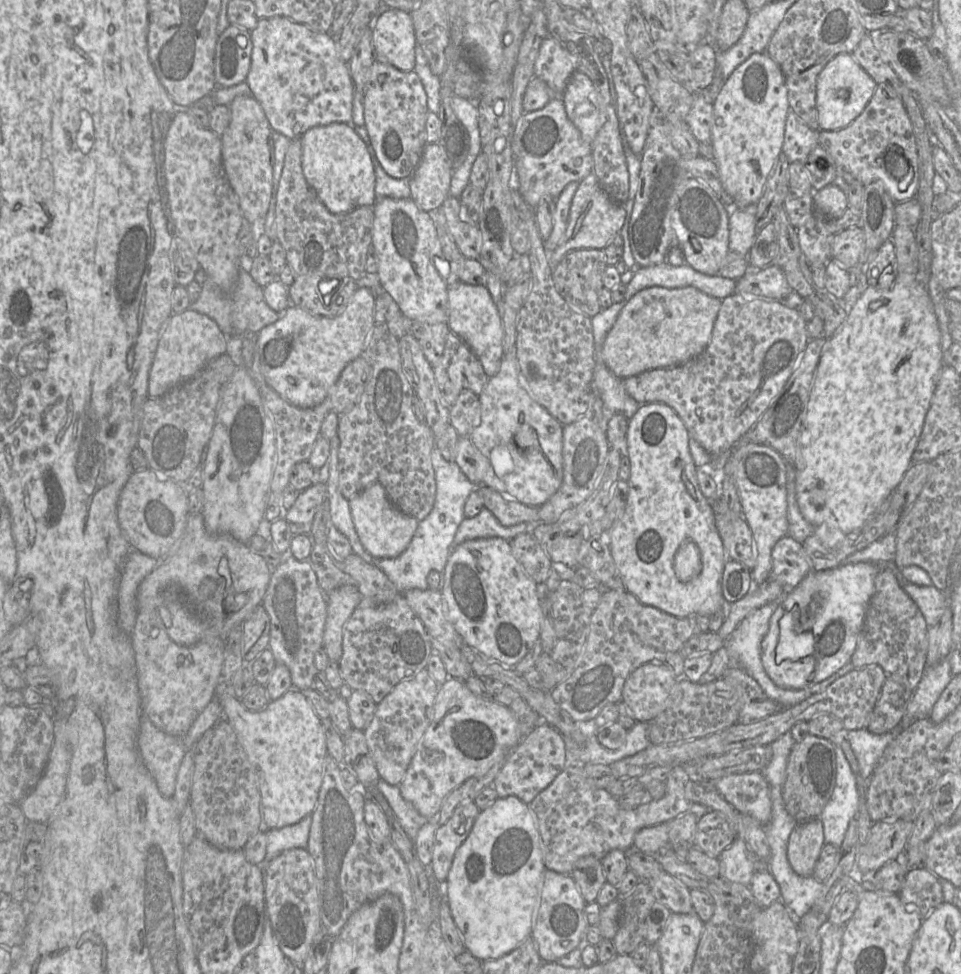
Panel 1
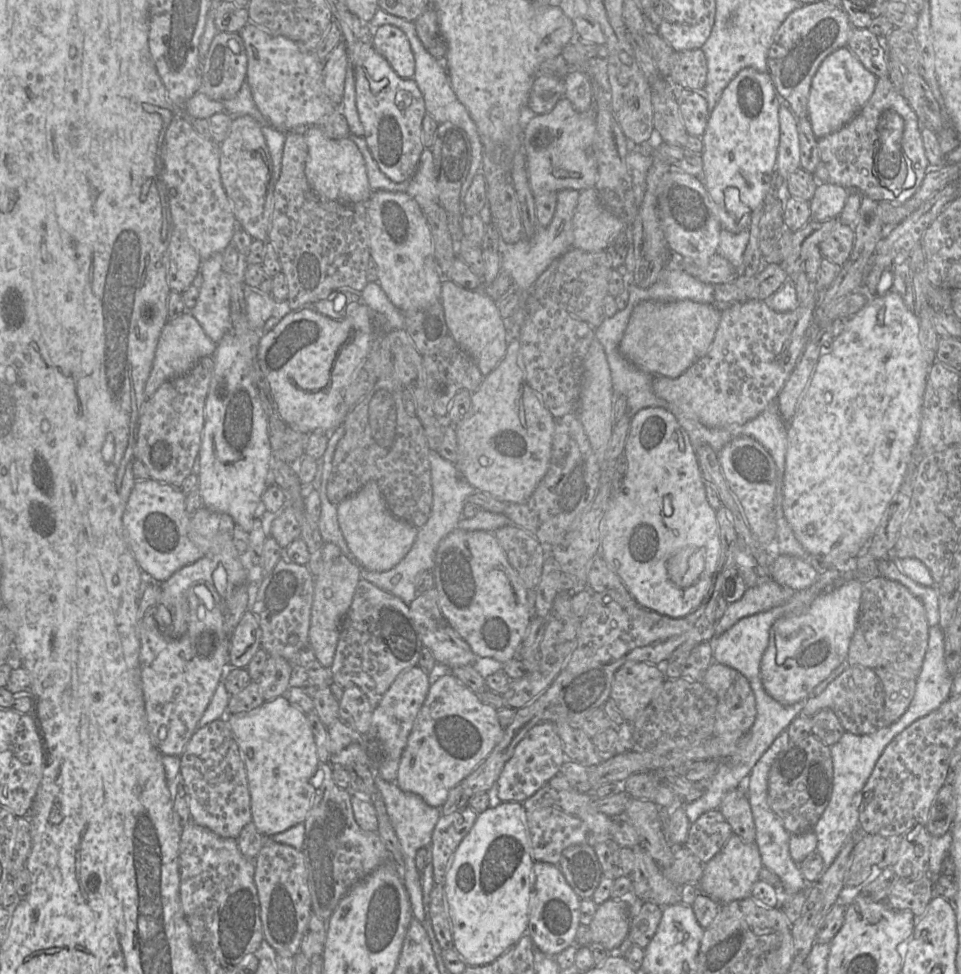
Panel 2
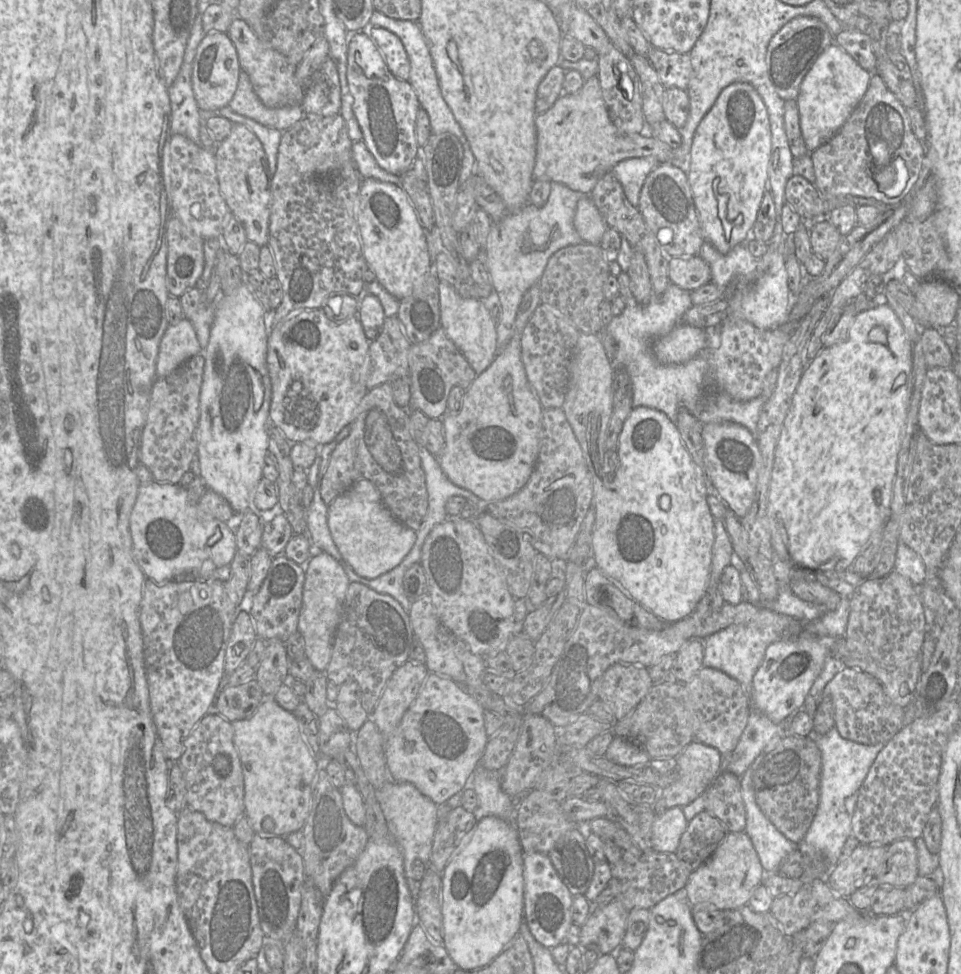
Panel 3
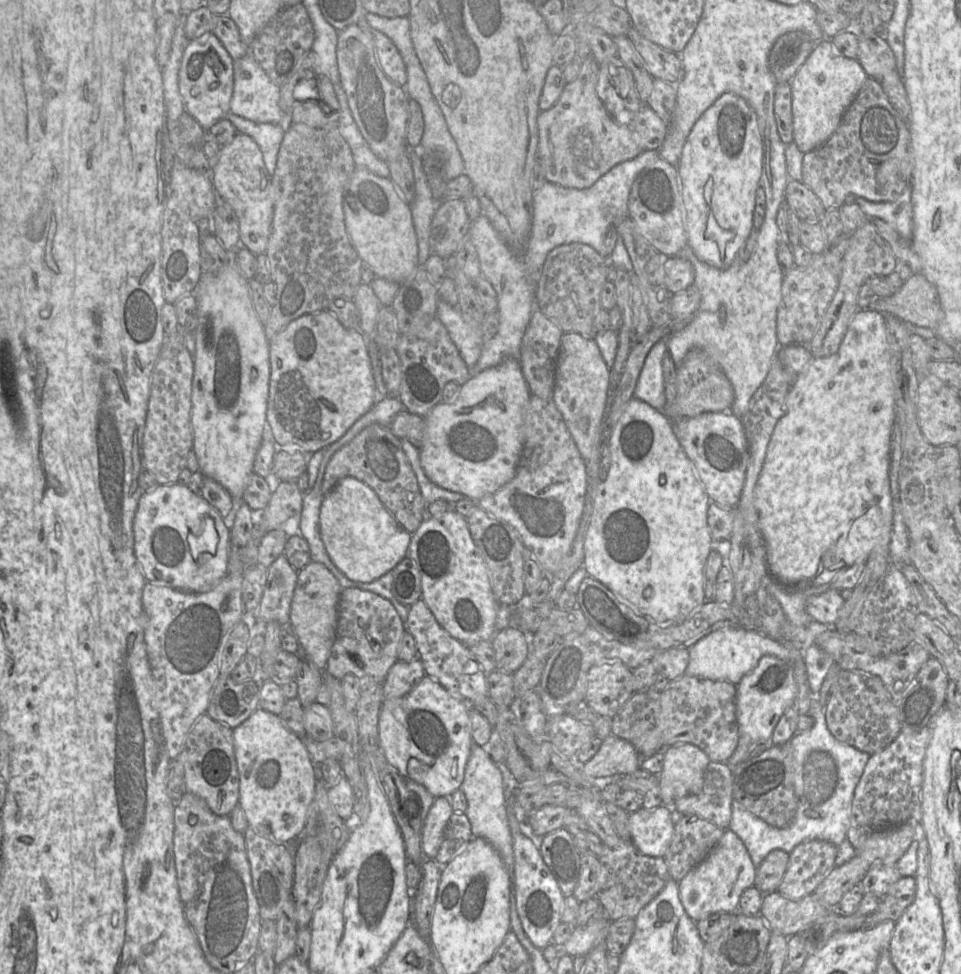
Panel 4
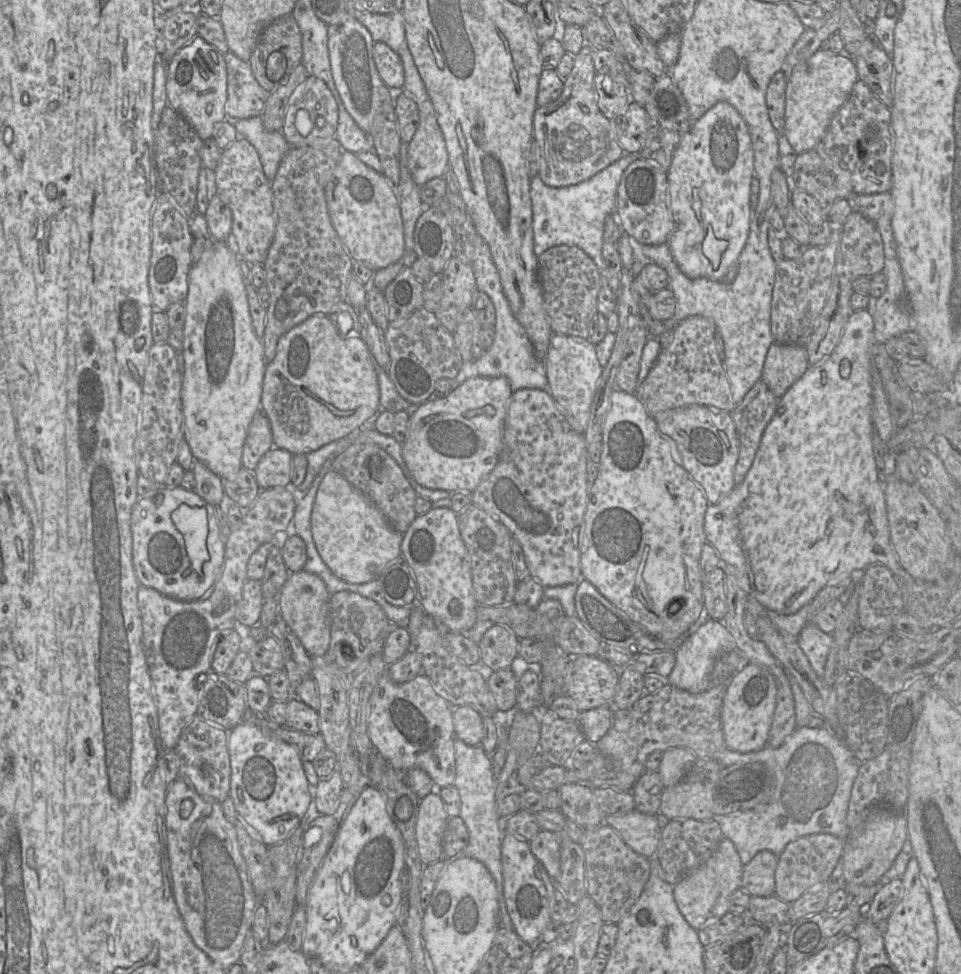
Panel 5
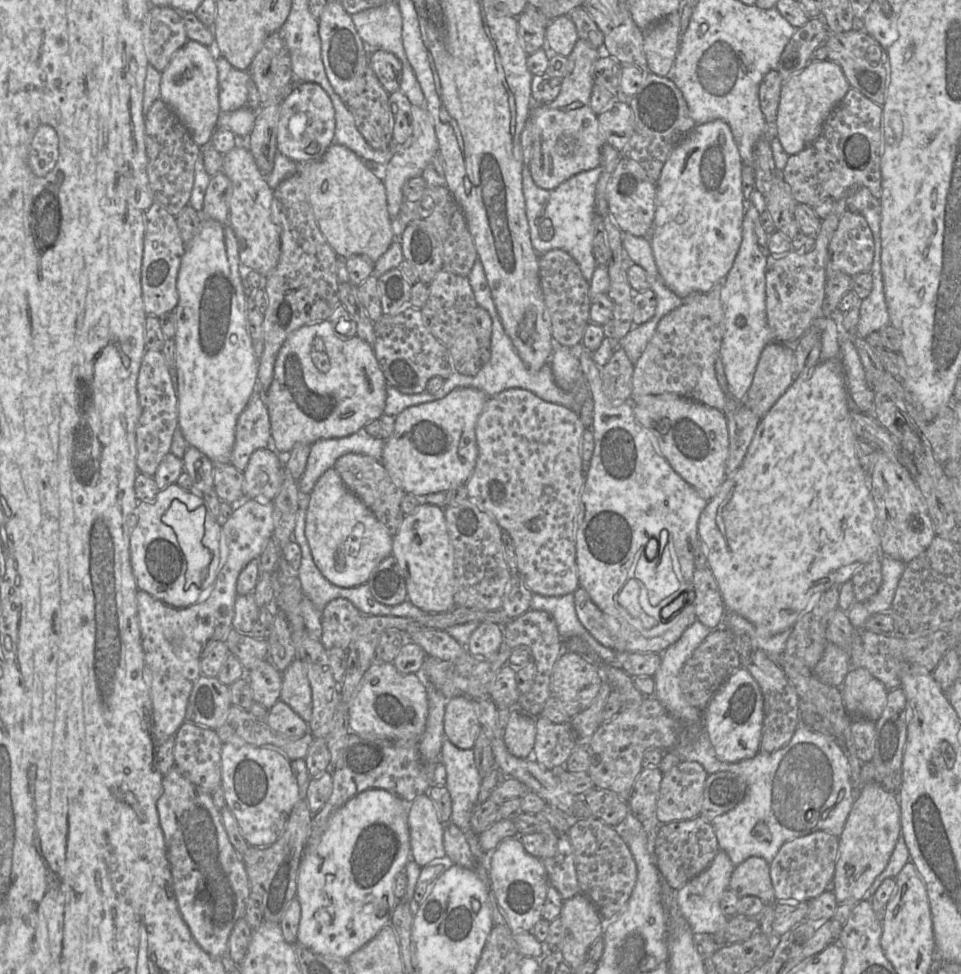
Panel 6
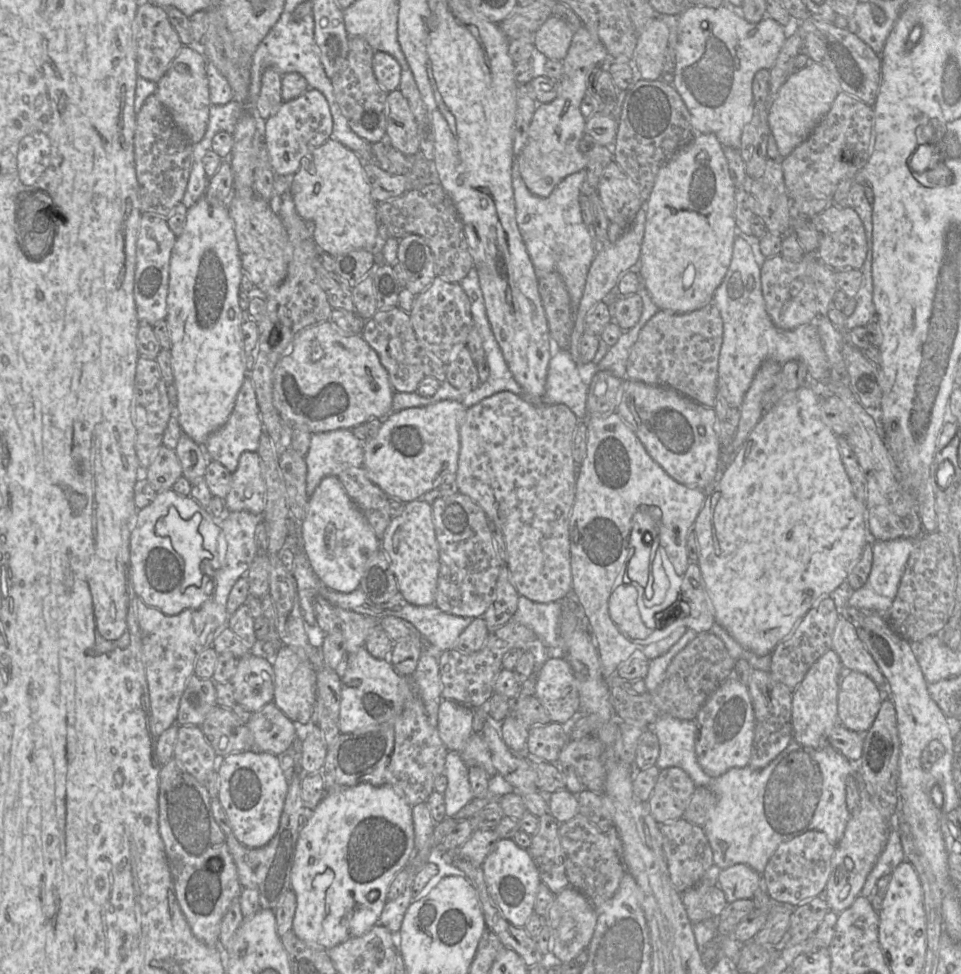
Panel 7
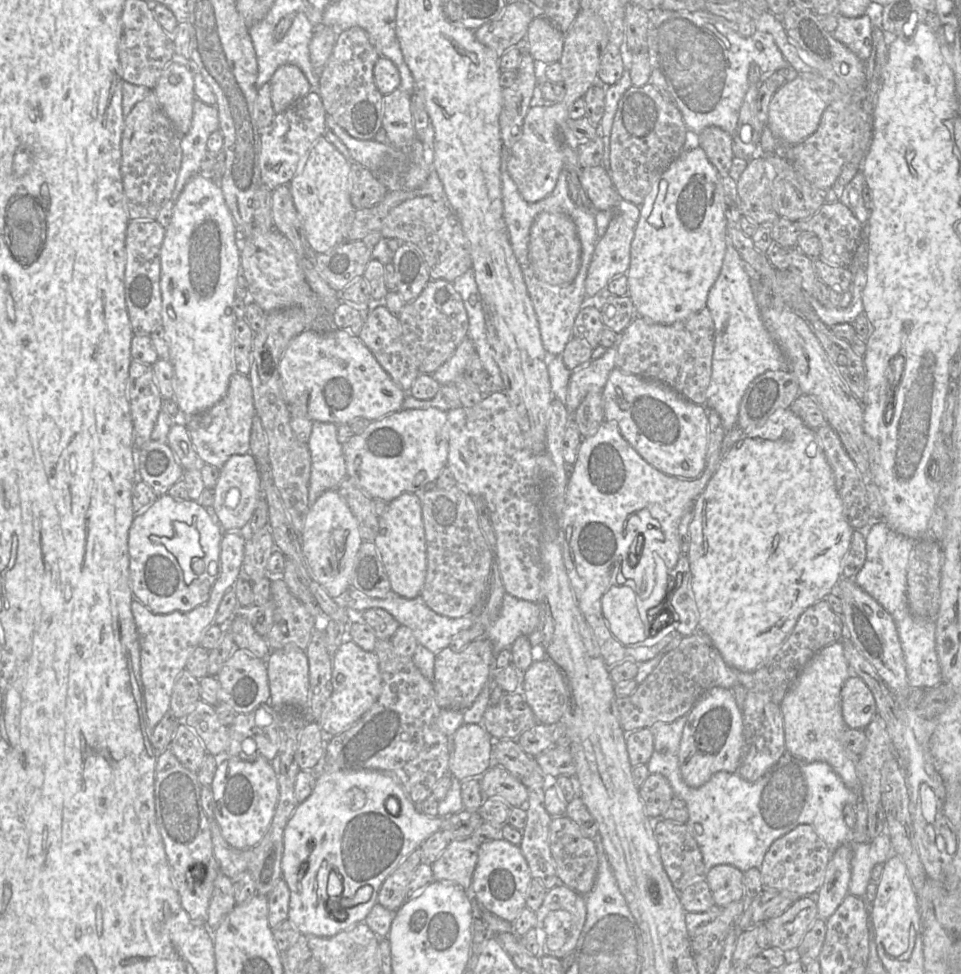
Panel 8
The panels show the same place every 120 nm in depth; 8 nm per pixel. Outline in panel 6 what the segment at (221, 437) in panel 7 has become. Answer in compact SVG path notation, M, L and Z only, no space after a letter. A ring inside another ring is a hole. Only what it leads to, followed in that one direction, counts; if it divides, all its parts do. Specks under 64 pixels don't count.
M255 388L246 407L241 412L236 423L235 442L232 449L230 464L243 472L249 462L251 454L257 449L272 446L271 424L268 409L264 403L262 391Z

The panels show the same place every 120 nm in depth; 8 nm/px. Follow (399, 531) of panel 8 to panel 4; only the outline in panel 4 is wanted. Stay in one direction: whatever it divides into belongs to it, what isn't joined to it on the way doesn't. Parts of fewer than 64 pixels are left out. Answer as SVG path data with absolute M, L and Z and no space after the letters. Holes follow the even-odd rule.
M448 510L440 517L432 516L423 519L417 530L412 533L407 556L415 562L420 572L421 598L437 622L452 637L466 646L492 639L496 634L495 622L500 605L493 595L485 561L471 538L465 517L455 510Z

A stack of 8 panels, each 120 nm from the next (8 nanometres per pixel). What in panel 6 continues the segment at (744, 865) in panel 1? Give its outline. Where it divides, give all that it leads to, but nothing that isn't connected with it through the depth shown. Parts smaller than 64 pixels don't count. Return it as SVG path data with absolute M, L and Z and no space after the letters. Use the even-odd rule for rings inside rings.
M719 850L703 872L676 891L679 910L694 934L714 935L725 929L729 917L723 913L720 900L724 891L729 889L730 877L735 867L729 856Z

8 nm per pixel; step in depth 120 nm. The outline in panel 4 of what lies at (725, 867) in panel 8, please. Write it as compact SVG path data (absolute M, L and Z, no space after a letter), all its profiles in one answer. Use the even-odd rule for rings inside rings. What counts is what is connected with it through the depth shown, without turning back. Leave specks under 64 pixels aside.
M781 849L770 851L756 868L754 886L763 894L777 891L789 861L789 853Z

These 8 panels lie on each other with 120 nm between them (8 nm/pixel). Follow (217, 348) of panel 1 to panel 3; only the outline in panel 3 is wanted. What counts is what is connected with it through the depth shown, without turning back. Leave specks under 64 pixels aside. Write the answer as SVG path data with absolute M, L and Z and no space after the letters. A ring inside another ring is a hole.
M183 318L175 325L169 325L164 332L156 361L156 376L172 373L191 357L202 352L192 322Z

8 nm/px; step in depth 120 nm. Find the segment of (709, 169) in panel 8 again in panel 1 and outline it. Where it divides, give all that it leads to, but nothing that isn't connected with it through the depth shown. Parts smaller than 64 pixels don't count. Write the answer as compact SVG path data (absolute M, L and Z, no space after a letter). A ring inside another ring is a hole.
M766 52L754 53L729 76L713 102L711 144L713 160L717 164L720 180L732 198L734 208L744 208L759 200L769 172L782 152L785 122L789 109L785 77L780 67Z

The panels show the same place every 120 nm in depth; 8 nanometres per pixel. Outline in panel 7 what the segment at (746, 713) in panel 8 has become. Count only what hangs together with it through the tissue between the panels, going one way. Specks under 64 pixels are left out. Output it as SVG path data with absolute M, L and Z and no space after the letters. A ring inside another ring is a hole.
M752 670L749 695L754 710L755 725L750 761L747 766L762 769L783 752L793 739L792 694L793 689L777 681L770 671Z

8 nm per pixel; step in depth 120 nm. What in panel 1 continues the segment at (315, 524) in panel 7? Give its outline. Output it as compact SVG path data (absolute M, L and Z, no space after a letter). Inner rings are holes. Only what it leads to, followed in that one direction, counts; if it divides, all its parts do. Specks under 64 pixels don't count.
M372 483L355 497L349 499L352 520L364 549L376 558L395 558L409 545L418 520L401 512L389 500L380 483Z

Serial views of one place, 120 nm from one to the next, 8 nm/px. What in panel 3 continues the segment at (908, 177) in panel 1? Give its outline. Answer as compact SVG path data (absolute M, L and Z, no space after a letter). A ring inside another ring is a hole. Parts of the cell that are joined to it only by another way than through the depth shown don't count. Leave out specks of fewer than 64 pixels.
M872 73L867 91L840 130L809 154L815 173L814 185L824 199L853 195L875 199L887 206L897 206L918 180L926 150L912 131L907 108L888 89L883 79L877 73Z

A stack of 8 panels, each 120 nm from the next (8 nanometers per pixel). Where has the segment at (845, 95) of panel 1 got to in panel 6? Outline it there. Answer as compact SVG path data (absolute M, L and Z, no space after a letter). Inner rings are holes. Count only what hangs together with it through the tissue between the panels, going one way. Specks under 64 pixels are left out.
M831 60L809 62L803 70L784 82L780 93L776 129L777 137L789 156L802 151L819 137L825 120L850 87L841 67Z

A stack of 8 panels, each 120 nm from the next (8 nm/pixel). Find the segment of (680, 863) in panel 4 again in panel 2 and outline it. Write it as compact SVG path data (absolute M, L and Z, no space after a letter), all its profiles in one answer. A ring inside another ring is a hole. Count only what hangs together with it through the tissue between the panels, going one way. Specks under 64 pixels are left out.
M714 809L690 824L684 846L706 863L720 852L732 834L732 828L721 811Z

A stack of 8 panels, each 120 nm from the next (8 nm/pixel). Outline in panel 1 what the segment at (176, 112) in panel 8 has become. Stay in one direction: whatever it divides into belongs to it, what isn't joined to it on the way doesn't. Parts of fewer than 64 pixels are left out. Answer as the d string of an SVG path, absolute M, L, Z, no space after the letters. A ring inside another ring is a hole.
M230 25L219 35L214 56L217 87L231 87L246 81L252 49L251 33L245 28Z

